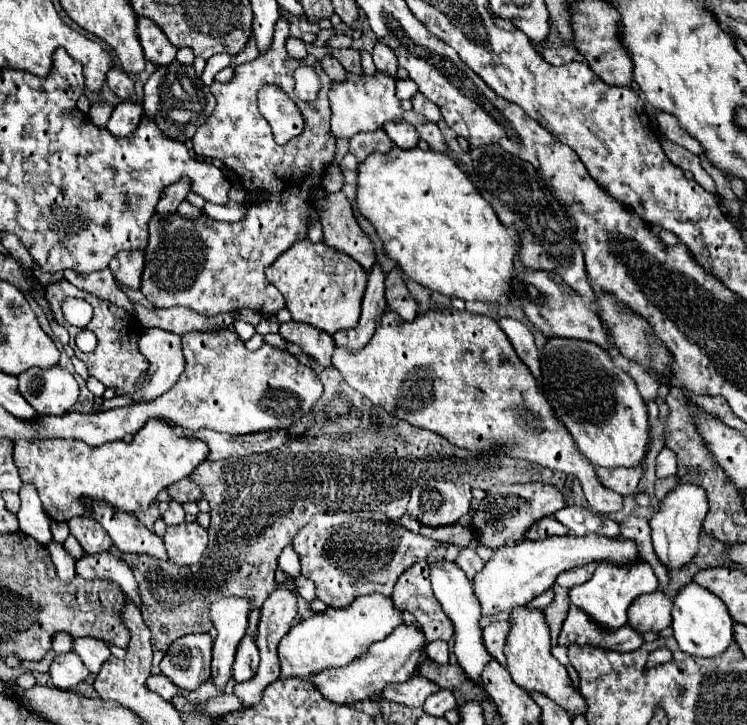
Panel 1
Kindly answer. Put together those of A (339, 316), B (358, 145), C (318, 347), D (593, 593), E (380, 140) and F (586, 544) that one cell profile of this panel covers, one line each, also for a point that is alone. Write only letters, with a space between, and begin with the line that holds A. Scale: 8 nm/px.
A
B E
C
D
F

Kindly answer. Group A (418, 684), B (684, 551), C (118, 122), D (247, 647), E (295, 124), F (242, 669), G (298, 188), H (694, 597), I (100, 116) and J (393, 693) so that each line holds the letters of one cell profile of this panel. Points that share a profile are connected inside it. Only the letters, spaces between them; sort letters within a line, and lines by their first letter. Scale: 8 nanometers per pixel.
A J
B
C
D F
E
G
H
I

